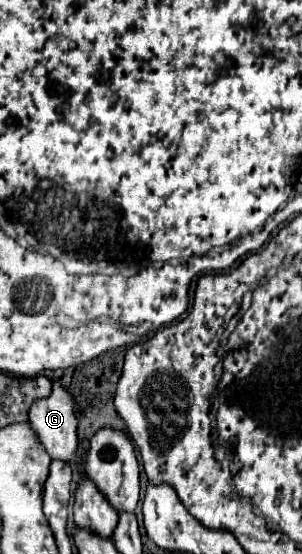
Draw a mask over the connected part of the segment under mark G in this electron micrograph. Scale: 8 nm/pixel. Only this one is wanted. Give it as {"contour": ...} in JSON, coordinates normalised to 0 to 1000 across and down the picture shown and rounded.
{"contour":[[[179,688],[172,709],[152,720],[126,720],[126,724],[106,727],[106,735],[99,735],[99,767],[126,782],[139,803],[152,807],[152,814],[172,829],[232,832],[232,825],[252,818],[252,807],[258,807],[258,789],[252,789],[258,756],[252,756],[245,713],[212,695],[199,695],[192,688]]]}

